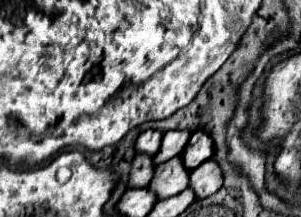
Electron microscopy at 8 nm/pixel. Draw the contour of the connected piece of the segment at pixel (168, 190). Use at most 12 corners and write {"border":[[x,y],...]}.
{"border":[[183,155],[157,165],[149,187],[159,199],[189,187]]}

